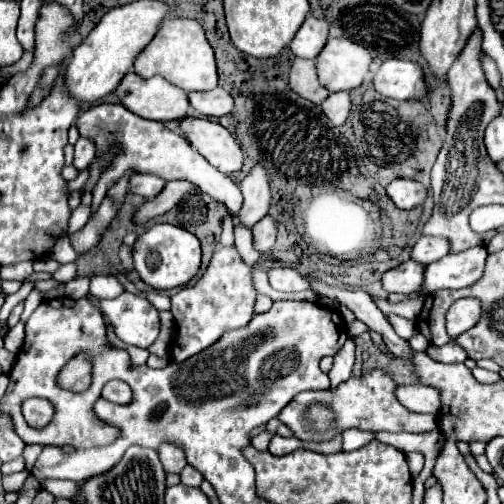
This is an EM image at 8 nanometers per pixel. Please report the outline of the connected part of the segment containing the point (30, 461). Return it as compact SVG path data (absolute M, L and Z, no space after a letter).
M26 445L26 447L24 447L24 453L22 453L22 457L26 459L26 469L28 469L28 471L32 469L32 465L34 465L34 459L38 457L40 449L44 449L44 445Z

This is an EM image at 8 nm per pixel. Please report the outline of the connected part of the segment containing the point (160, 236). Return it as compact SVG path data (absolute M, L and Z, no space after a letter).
M156 223L150 229L146 229L134 243L132 251L134 269L140 275L140 279L154 287L154 289L172 289L186 285L200 269L200 243L196 235L190 231L184 231L176 225Z

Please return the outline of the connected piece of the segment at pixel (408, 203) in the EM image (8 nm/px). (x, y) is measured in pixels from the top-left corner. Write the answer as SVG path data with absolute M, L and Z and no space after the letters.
M394 179L386 187L386 195L400 209L412 209L426 199L426 187L414 179Z

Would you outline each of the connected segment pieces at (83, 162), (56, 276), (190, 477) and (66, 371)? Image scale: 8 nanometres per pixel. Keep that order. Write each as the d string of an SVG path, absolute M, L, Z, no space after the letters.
M78 139L78 143L74 145L74 167L78 169L78 171L82 171L82 169L86 169L92 161L94 161L94 155L96 155L96 151L94 151L94 145L88 141L88 139Z
M74 262L64 264L59 267L52 275L52 278L58 282L68 282L76 278L77 267Z
M186 465L186 467L182 469L180 477L182 477L182 483L184 483L184 485L190 485L190 487L198 487L198 485L204 481L204 477L202 477L194 467L190 467L190 465Z
M76 355L58 375L58 383L70 391L84 391L90 385L92 365L86 355Z

